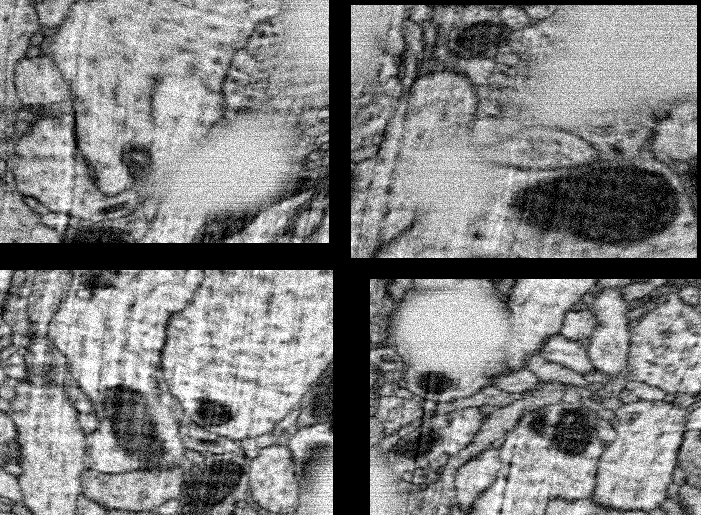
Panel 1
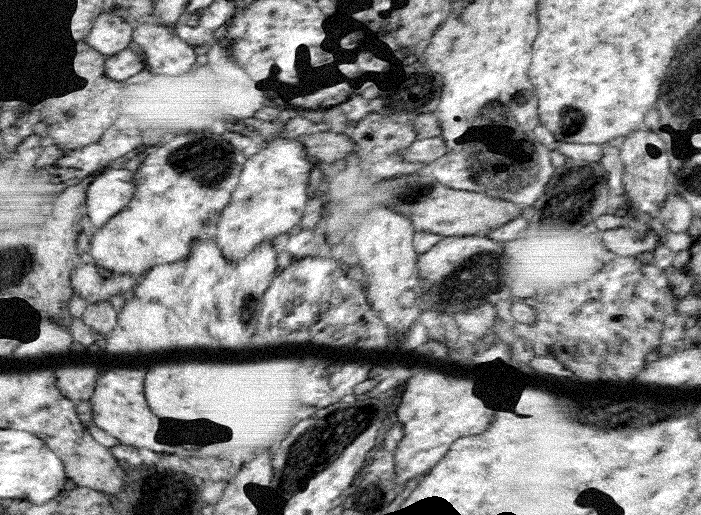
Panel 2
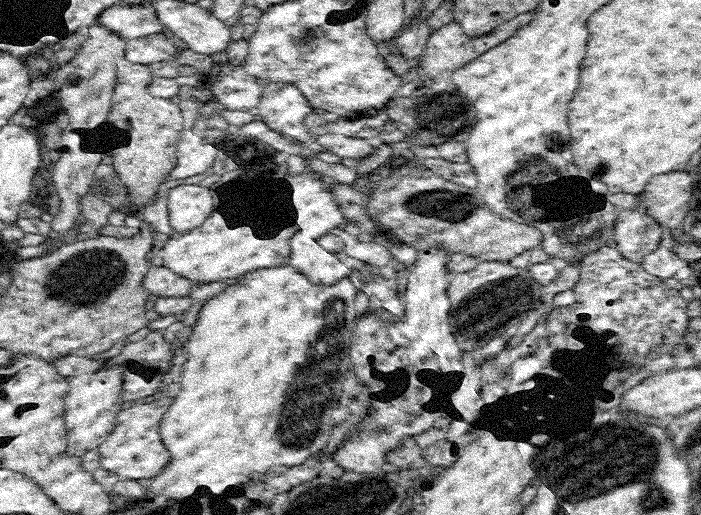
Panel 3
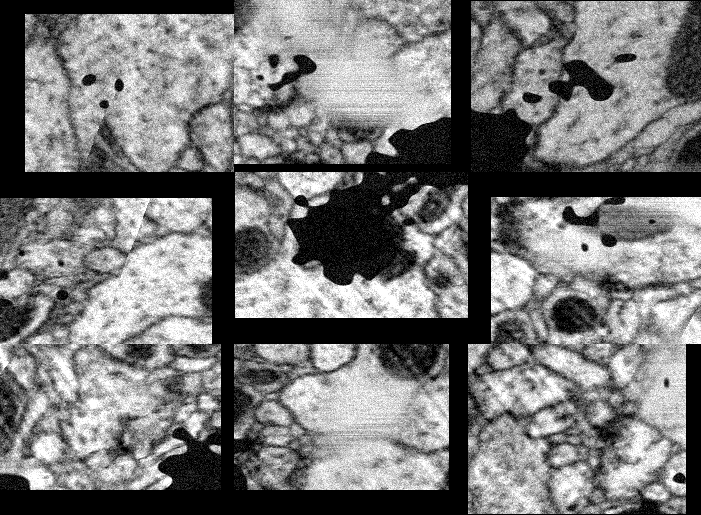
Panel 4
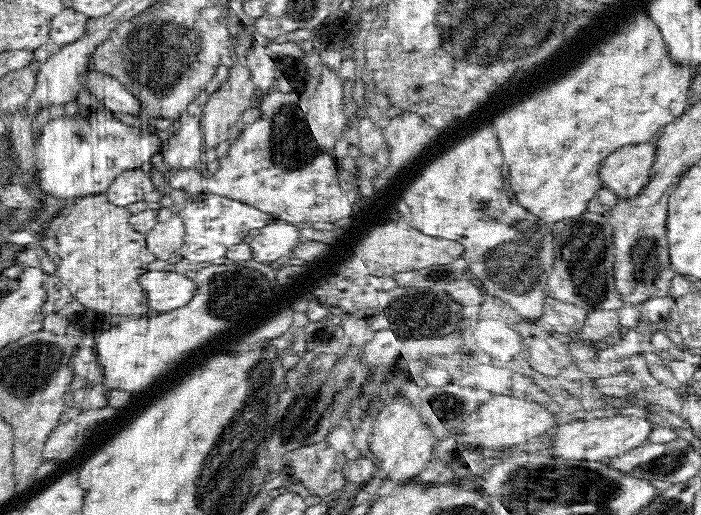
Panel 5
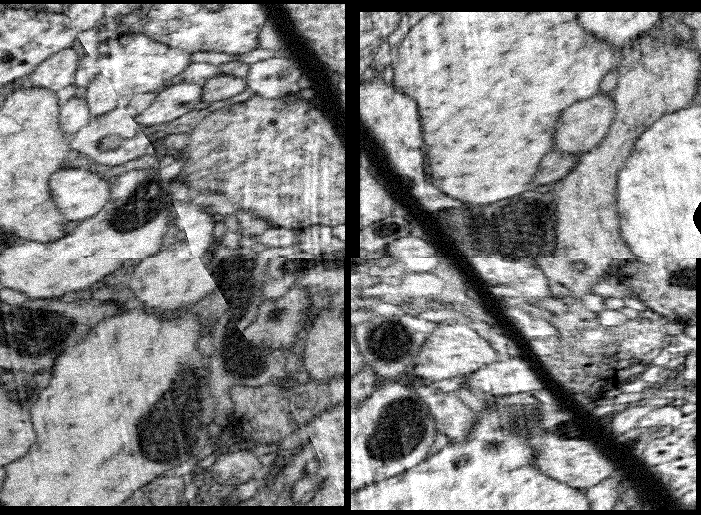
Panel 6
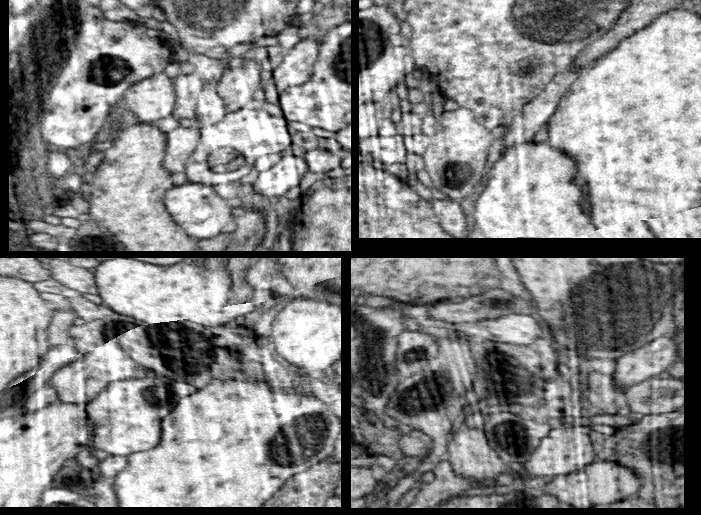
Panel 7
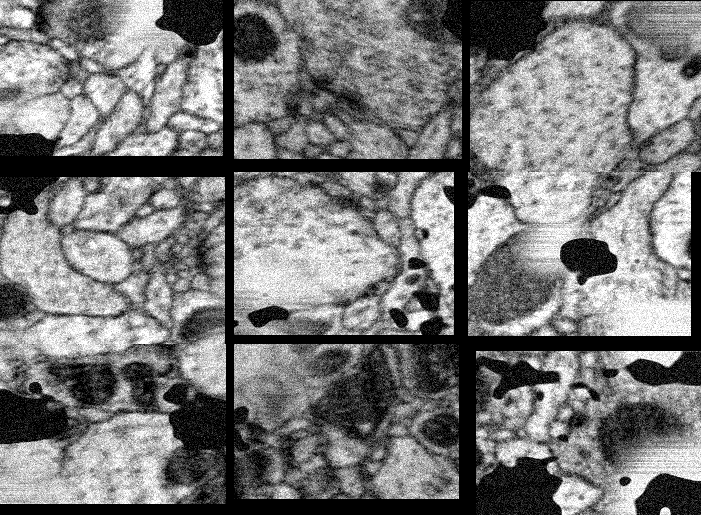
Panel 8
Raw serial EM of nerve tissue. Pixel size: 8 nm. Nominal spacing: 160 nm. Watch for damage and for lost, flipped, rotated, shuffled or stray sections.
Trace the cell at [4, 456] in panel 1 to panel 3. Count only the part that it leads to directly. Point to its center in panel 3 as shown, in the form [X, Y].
[351, 148]

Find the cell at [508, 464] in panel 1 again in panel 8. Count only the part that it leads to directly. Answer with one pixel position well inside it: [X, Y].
[63, 343]

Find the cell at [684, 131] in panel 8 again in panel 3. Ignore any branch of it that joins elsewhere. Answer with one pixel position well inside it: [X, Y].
[667, 197]

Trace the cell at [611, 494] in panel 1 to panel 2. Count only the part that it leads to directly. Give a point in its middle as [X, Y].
[273, 193]

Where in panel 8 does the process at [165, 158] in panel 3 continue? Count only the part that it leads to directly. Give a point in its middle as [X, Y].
[31, 252]

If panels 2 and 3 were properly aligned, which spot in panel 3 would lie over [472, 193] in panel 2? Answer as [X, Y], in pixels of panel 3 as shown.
[511, 218]

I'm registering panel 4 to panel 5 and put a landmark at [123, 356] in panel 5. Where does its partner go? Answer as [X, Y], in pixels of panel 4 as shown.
[293, 406]

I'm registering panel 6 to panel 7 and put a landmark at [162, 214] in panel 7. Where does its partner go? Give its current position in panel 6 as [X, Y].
[43, 196]

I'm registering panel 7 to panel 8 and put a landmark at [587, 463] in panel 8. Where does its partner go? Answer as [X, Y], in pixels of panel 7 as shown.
[617, 458]

